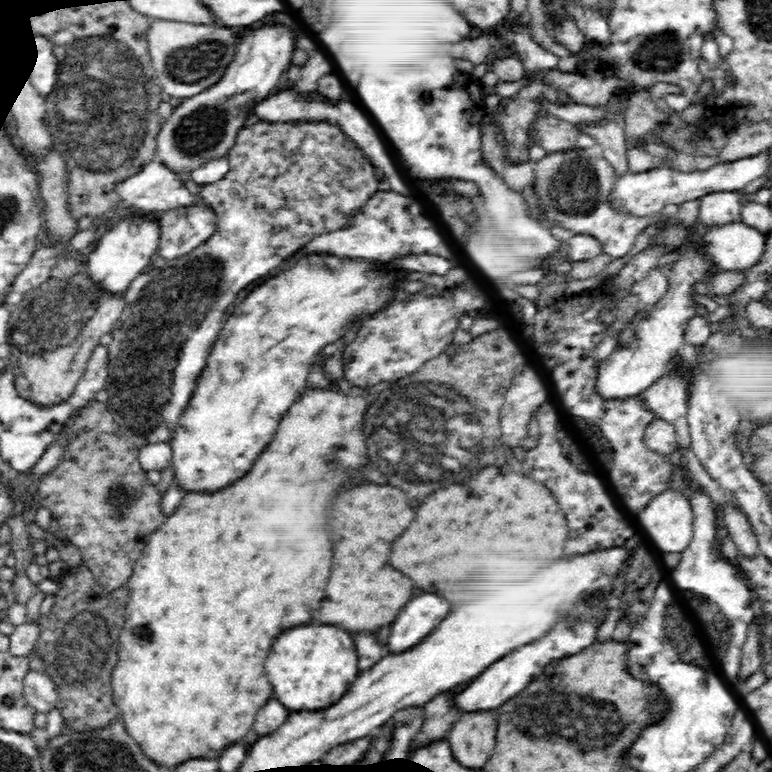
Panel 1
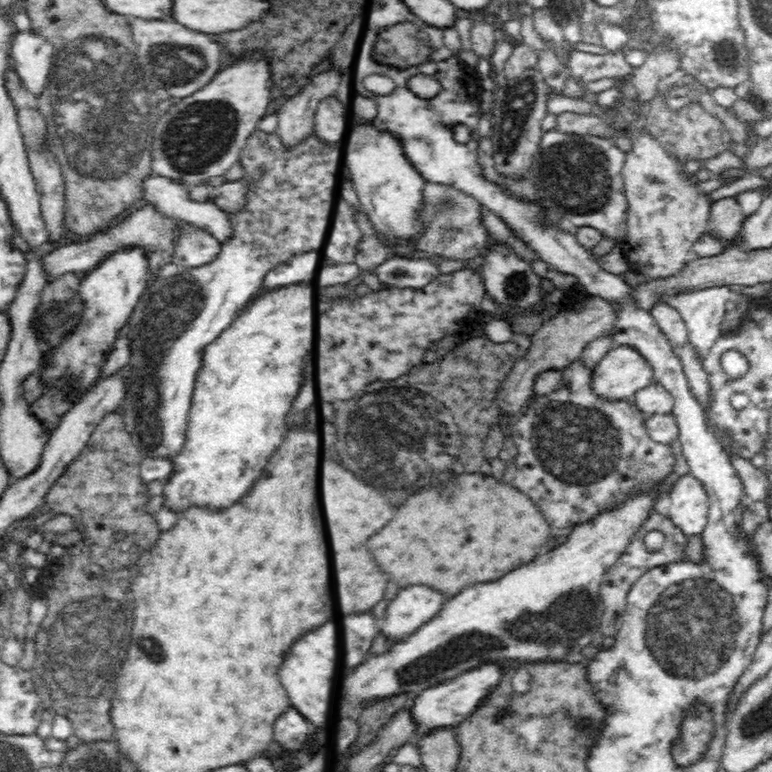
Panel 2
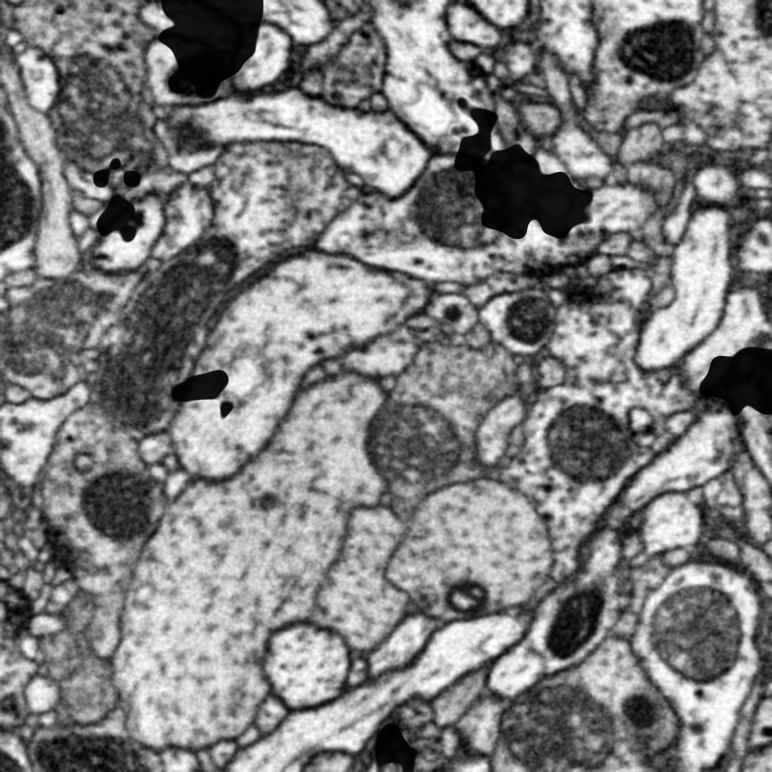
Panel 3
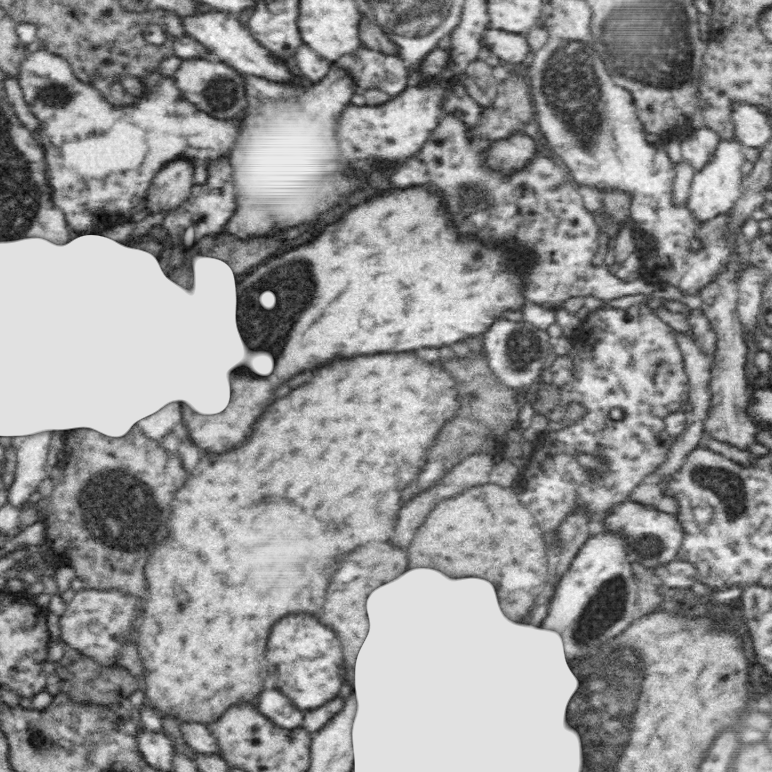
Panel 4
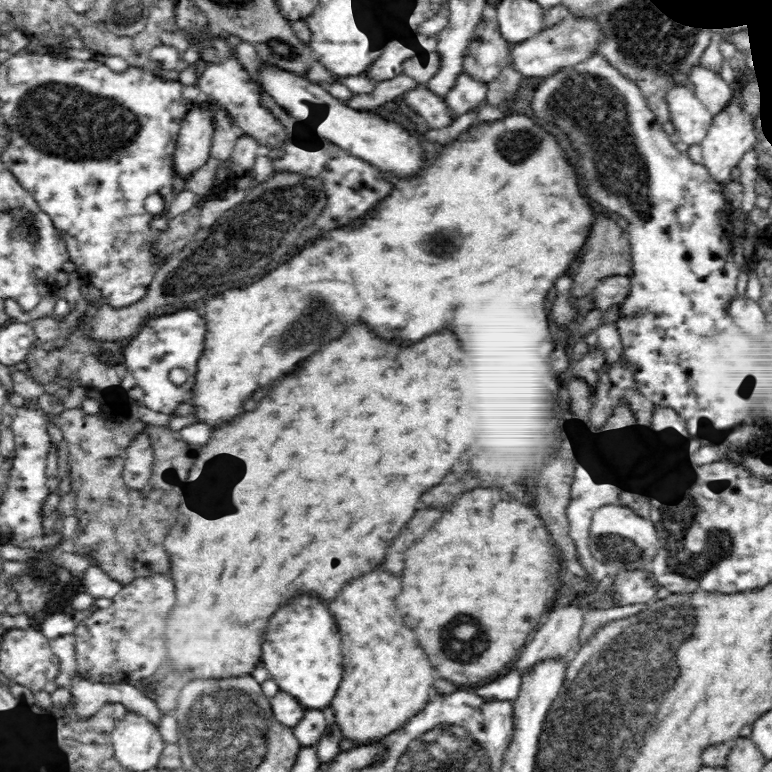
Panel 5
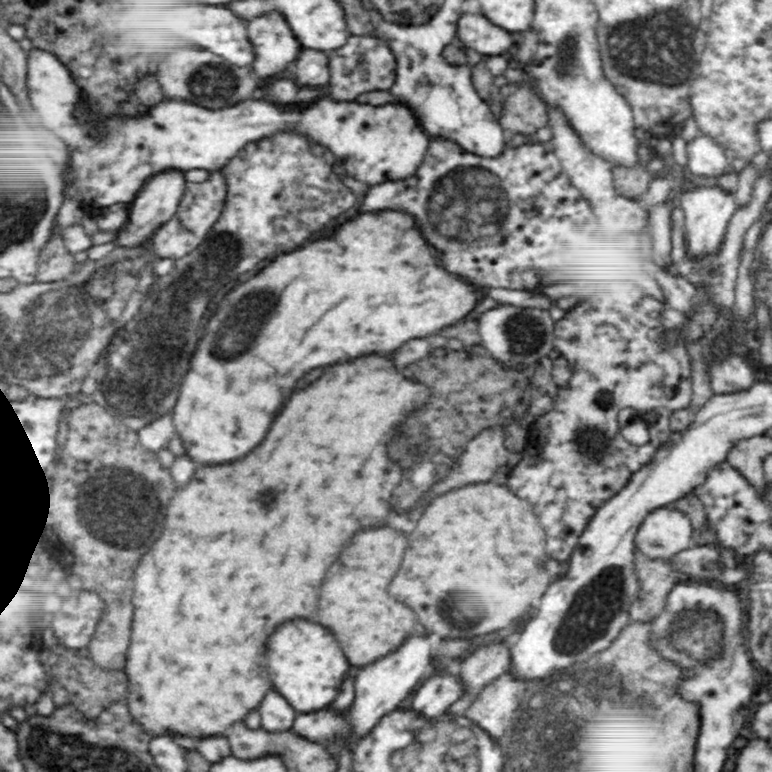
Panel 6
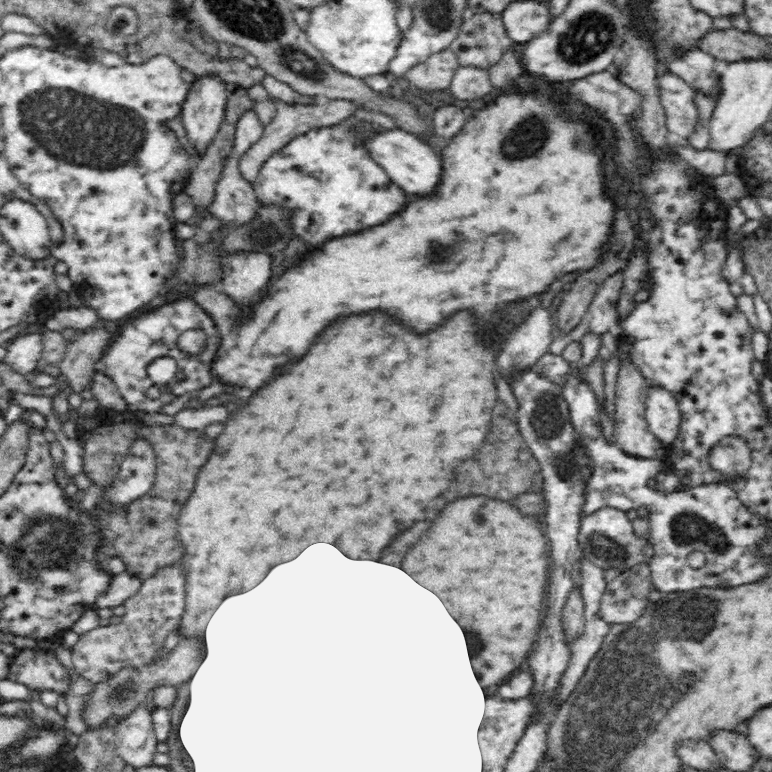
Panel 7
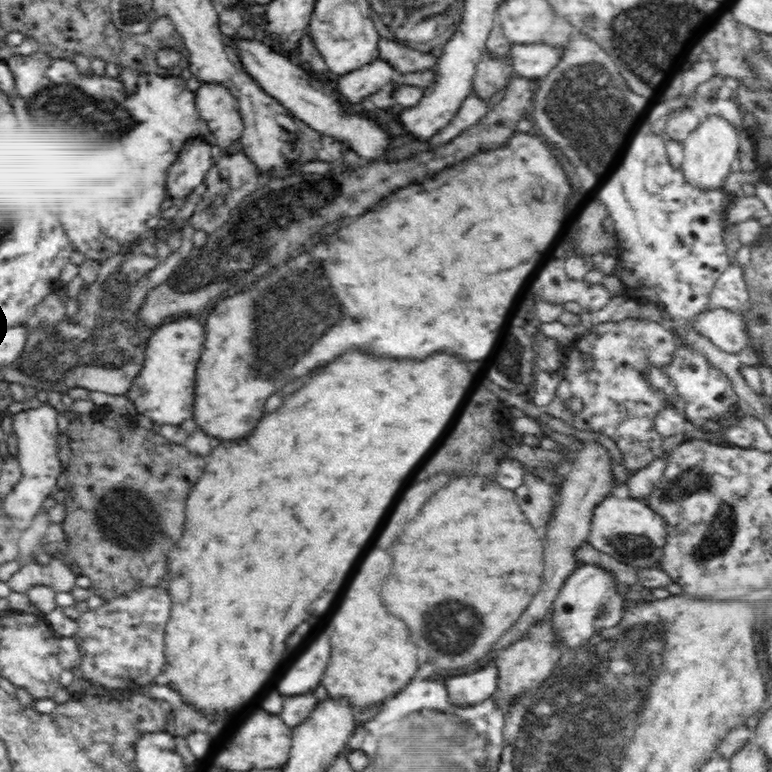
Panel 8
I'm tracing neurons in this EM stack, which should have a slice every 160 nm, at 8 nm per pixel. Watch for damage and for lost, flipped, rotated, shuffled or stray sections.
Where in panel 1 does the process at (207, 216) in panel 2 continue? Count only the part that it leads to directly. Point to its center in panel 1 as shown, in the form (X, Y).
(157, 189)

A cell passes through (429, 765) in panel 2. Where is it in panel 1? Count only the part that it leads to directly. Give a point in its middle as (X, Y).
(471, 738)

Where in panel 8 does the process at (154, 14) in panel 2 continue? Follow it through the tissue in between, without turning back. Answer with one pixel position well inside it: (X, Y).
(316, 103)

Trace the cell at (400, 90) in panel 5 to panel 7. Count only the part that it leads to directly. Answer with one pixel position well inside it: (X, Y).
(291, 121)

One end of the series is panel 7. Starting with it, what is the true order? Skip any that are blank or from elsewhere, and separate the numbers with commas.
7, 5, 8, 4, 6, 3, 1, 2

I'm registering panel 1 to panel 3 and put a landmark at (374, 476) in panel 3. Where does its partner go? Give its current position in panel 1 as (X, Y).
(383, 470)

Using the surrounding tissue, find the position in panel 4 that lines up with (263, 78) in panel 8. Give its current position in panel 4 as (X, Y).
(257, 73)

